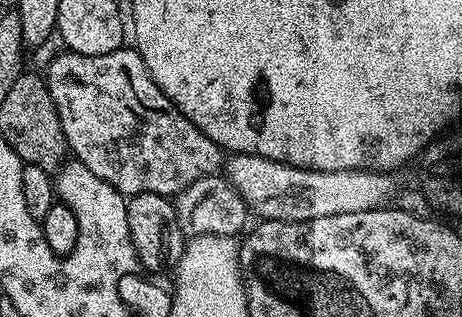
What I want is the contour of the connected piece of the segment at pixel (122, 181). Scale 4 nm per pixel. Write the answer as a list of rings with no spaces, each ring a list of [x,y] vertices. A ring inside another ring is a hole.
[[[122,47],[107,55],[79,55],[58,52],[47,67],[47,82],[59,123],[66,136],[68,152],[84,163],[99,179],[111,183],[126,198],[140,193],[157,193],[172,198],[186,189],[195,179],[216,174],[223,165],[223,151],[151,79],[141,54],[133,47]]]

